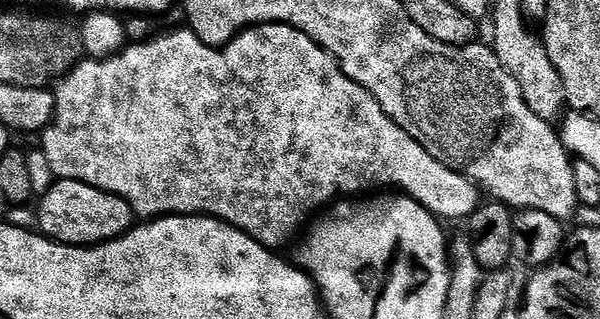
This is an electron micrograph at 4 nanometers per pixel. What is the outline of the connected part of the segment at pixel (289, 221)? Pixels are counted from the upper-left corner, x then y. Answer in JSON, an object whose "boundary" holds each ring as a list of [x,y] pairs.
{"boundary":[[[255,25],[252,29],[237,33],[226,45],[215,47],[205,45],[189,27],[181,28],[174,29],[171,33],[159,32],[149,40],[127,44],[126,48],[113,57],[83,59],[74,66],[71,73],[57,82],[53,90],[54,119],[40,134],[40,152],[48,155],[48,163],[52,163],[55,178],[88,183],[100,191],[108,191],[129,203],[135,214],[142,219],[215,217],[244,231],[265,249],[275,251],[281,250],[281,245],[292,240],[298,228],[301,230],[315,214],[325,210],[331,203],[339,199],[350,199],[367,191],[382,191],[385,190],[382,189],[385,185],[390,188],[387,190],[401,191],[405,196],[419,201],[429,213],[447,222],[458,221],[461,217],[470,219],[477,213],[478,206],[482,203],[480,188],[464,175],[428,155],[428,151],[424,151],[424,147],[420,147],[420,143],[416,143],[416,139],[412,139],[408,131],[401,129],[386,114],[384,107],[376,103],[373,95],[364,91],[360,83],[348,79],[335,57],[324,51],[324,47],[317,45],[311,37],[304,35],[304,31],[291,25]]]}

